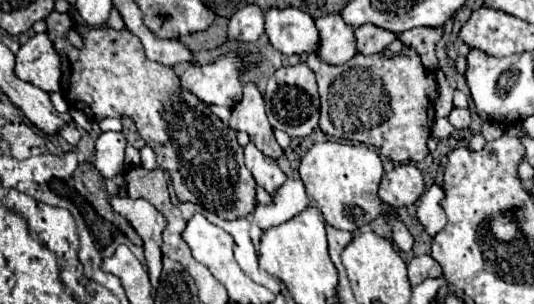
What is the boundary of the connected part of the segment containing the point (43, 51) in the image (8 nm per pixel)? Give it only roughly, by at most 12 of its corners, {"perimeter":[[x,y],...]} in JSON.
{"perimeter":[[46,34],[16,54],[16,76],[60,92],[60,54]]}

